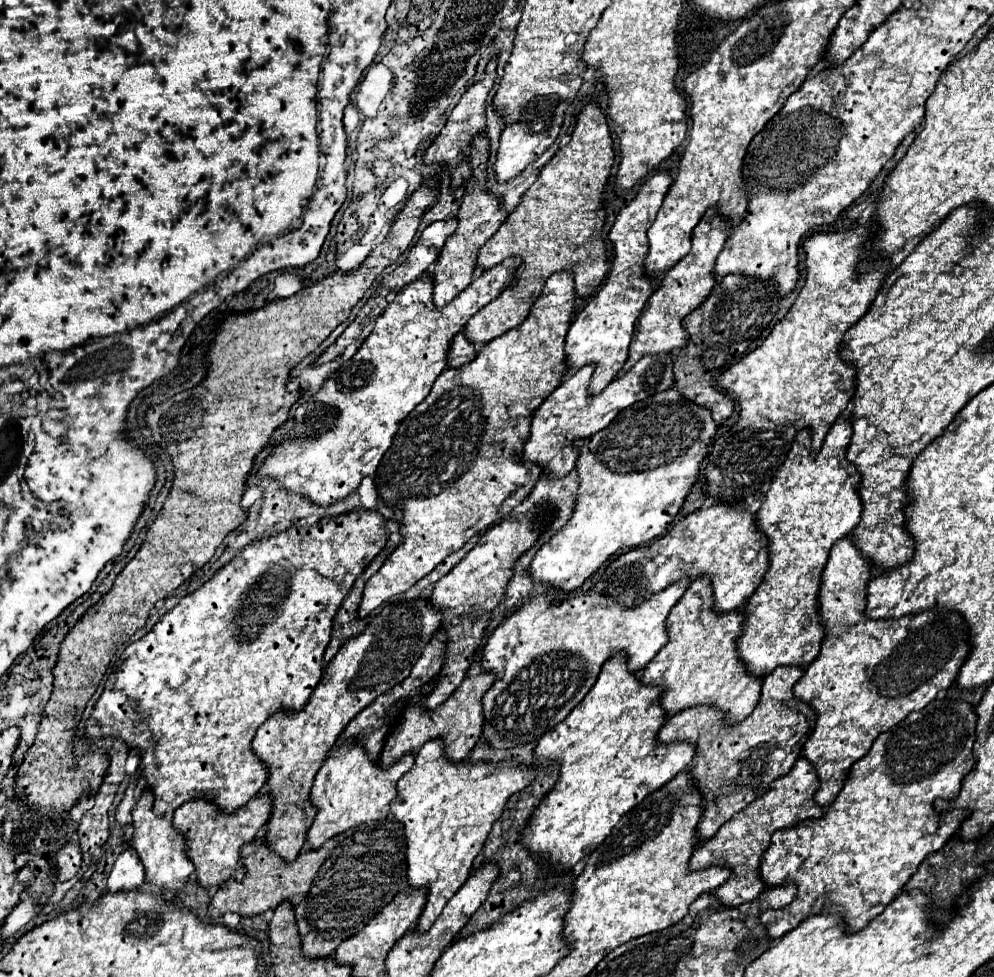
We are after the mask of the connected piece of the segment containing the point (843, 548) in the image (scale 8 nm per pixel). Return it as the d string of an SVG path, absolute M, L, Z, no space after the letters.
M852 536L838 540L830 550L820 584L820 616L826 630L824 644L818 658L806 668L804 676L794 686L794 694L818 712L816 728L804 744L804 758L814 764L820 776L820 790L814 796L820 806L834 802L834 796L842 790L852 764L868 754L878 734L888 732L910 712L922 710L940 690L948 690L952 686L970 652L968 624L958 612L930 610L916 616L902 616L900 620L868 620L868 616L864 616L864 608L870 578L872 562L862 558Z

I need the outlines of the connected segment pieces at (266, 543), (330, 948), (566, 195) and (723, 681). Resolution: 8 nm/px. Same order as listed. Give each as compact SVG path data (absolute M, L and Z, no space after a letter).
M358 508L358 510L334 516L334 518L322 518L314 524L292 524L282 532L276 532L272 536L254 540L248 546L244 546L226 566L222 566L208 582L204 582L192 594L184 596L170 612L166 612L144 638L132 642L122 652L122 656L118 658L118 662L114 666L114 670L116 670L114 684L106 684L100 700L102 702L116 702L118 694L124 692L130 702L138 704L138 712L142 716L146 716L146 726L158 738L156 758L158 758L160 766L154 772L142 770L142 774L148 778L148 790L152 790L154 796L156 796L154 812L158 816L160 816L162 808L164 810L176 810L182 802L186 802L190 798L206 798L206 800L212 800L224 812L234 812L260 792L260 788L268 780L268 770L262 764L262 760L256 758L250 752L250 742L252 742L258 726L262 726L264 720L268 720L274 712L278 712L280 708L300 710L308 702L312 690L320 682L320 668L324 664L324 652L328 648L328 640L330 640L330 634L332 634L332 620L336 616L336 610L340 608L342 600L350 592L354 580L364 572L364 568L386 546L388 536L390 536L390 530L386 528L386 516L382 516L378 512L378 508L374 508L374 510Z
M392 816L376 824L360 824L356 828L350 828L348 832L336 834L320 848L300 852L298 858L292 862L284 862L276 852L272 852L266 844L266 836L262 834L256 836L252 842L244 844L244 848L240 848L240 854L246 866L246 874L240 882L232 878L228 880L228 884L220 884L218 892L212 896L212 902L208 906L210 916L220 918L226 912L256 916L270 908L276 908L282 900L292 900L298 930L302 936L302 952L312 958L330 956L340 942L360 932L360 928L364 928L372 920L372 916L376 916L376 912L380 912L408 884L404 828L398 820L392 820Z
M590 102L578 116L572 140L542 168L538 180L522 196L522 202L514 208L500 230L480 248L478 264L482 268L492 268L512 254L522 256L524 262L518 268L522 270L522 276L514 280L514 286L508 286L496 300L470 318L464 328L464 336L470 342L482 346L522 324L546 280L558 270L572 270L578 296L590 296L602 284L608 274L608 250L602 238L606 222L604 188L614 156L616 152L606 116L598 104Z
M700 576L700 580L694 580L688 586L688 590L678 600L678 604L670 610L670 616L666 620L668 636L670 636L668 644L642 670L644 684L662 686L660 704L668 714L676 714L678 710L690 708L694 704L712 704L726 712L728 724L736 724L756 708L760 700L762 680L756 680L756 676L748 676L744 668L740 668L740 660L736 660L736 636L740 636L740 624L744 624L742 610L726 612L724 616L716 616L716 612L712 612L712 582L708 580L708 576Z

